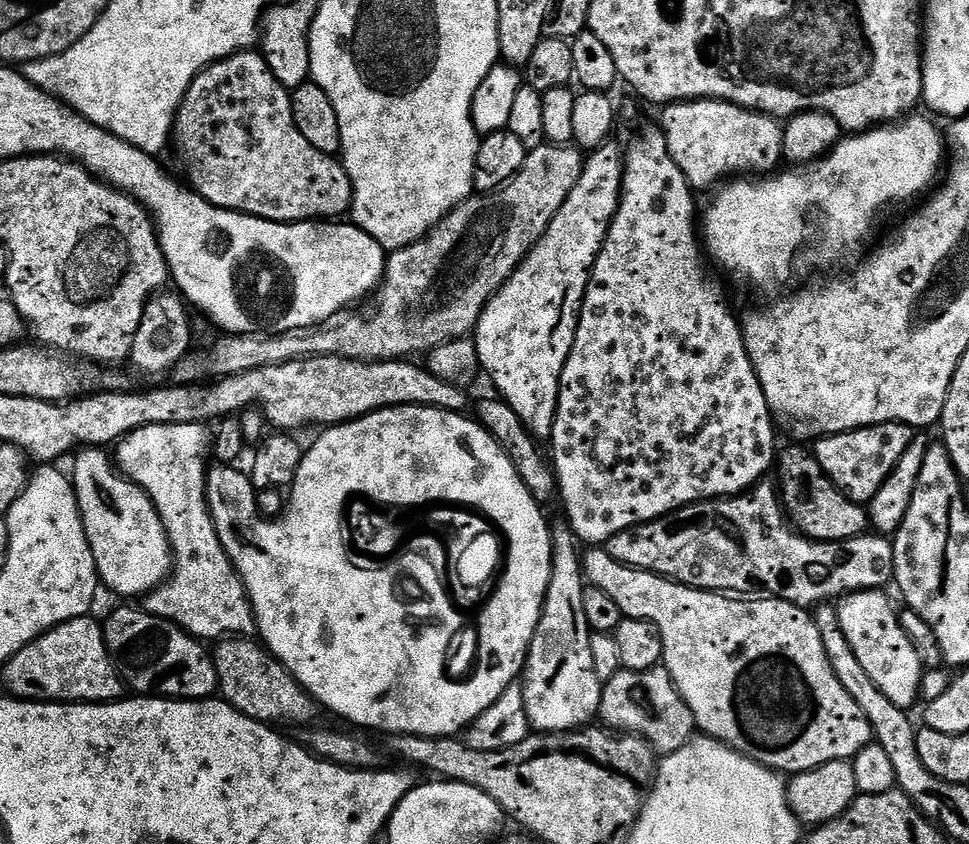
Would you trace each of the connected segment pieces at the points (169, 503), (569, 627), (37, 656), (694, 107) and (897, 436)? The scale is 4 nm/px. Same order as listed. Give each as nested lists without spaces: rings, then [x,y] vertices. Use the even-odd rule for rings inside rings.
[[[151,424],[145,428],[139,428],[133,432],[129,432],[123,440],[119,441],[118,448],[124,451],[124,456],[128,460],[132,460],[128,464],[126,469],[127,475],[131,477],[135,483],[139,484],[141,488],[147,492],[148,497],[157,502],[162,502],[162,515],[164,518],[164,528],[168,532],[168,541],[172,544],[172,555],[174,557],[174,563],[172,565],[172,571],[167,580],[164,581],[160,587],[154,591],[148,593],[143,597],[142,608],[143,611],[149,612],[151,616],[161,616],[162,619],[170,621],[172,624],[176,624],[179,628],[183,628],[185,632],[190,636],[195,636],[201,641],[211,642],[219,641],[221,638],[227,638],[229,636],[238,636],[241,638],[252,638],[257,635],[256,631],[256,615],[252,609],[252,603],[248,597],[248,592],[244,588],[244,582],[241,580],[240,575],[236,573],[235,568],[232,567],[230,558],[226,554],[226,550],[222,546],[222,542],[218,538],[216,533],[216,527],[212,521],[212,512],[208,509],[208,470],[210,460],[210,432],[204,424]]]
[[[553,523],[551,530],[552,573],[548,593],[522,673],[528,722],[540,734],[574,732],[591,725],[600,710],[602,687],[598,674],[594,674],[594,658],[590,654],[593,633],[588,627],[582,606],[582,594],[586,587],[582,552],[576,535],[567,523]]]
[[[91,615],[79,616],[73,620],[66,621],[65,624],[60,624],[56,628],[51,628],[45,636],[39,636],[34,642],[30,642],[18,654],[14,654],[3,665],[4,668],[4,684],[11,695],[25,701],[25,702],[79,702],[81,704],[106,704],[115,702],[125,695],[126,685],[124,679],[121,678],[120,673],[116,671],[114,662],[108,653],[108,647],[104,641],[104,630],[101,621],[98,619],[92,620]]]
[[[680,100],[667,105],[663,112],[662,131],[670,158],[674,158],[678,170],[682,170],[693,189],[711,189],[729,174],[747,173],[744,172],[747,168],[753,168],[756,171],[753,173],[760,174],[781,167],[784,130],[777,117],[754,112],[751,108],[743,108],[725,100]]]
[[[875,424],[872,428],[822,436],[814,444],[816,461],[838,490],[845,492],[854,503],[867,505],[878,494],[878,486],[898,466],[898,458],[906,454],[913,435],[914,430],[908,424]]]

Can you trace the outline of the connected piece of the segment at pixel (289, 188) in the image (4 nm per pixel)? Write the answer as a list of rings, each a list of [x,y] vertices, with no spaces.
[[[259,51],[234,52],[197,74],[176,111],[174,148],[175,144],[188,171],[187,183],[192,191],[216,208],[245,212],[247,216],[279,224],[299,224],[301,220],[332,222],[351,209],[352,183],[343,163],[336,156],[314,150],[314,146],[302,138],[302,130],[298,130],[294,122],[289,89],[274,78]]]

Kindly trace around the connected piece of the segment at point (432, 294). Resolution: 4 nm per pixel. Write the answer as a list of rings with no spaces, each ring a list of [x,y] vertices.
[[[545,142],[538,145],[529,151],[516,177],[508,181],[503,188],[498,188],[491,194],[469,196],[453,212],[446,213],[439,224],[433,226],[420,240],[415,240],[405,248],[395,249],[387,257],[384,278],[380,287],[375,290],[374,298],[369,299],[359,310],[345,310],[331,316],[325,324],[293,332],[221,335],[221,340],[213,342],[212,353],[193,351],[176,363],[175,383],[195,384],[207,377],[204,375],[208,372],[213,372],[211,375],[216,378],[237,376],[255,368],[301,360],[304,356],[341,356],[351,360],[412,358],[415,357],[415,352],[427,354],[438,346],[467,337],[475,329],[488,299],[512,277],[512,271],[540,241],[554,214],[558,214],[562,202],[566,202],[566,194],[574,190],[574,182],[578,182],[585,163],[585,153],[572,144]]]

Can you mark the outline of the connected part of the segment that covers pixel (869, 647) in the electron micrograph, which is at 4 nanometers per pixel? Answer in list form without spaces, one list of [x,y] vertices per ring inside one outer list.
[[[884,590],[849,592],[835,605],[835,609],[842,634],[846,634],[846,642],[850,642],[858,663],[864,667],[866,674],[870,674],[874,686],[878,686],[878,690],[882,690],[894,706],[908,710],[915,700],[921,699],[926,669],[918,658],[914,642],[900,625],[897,605],[888,601],[888,594]]]

